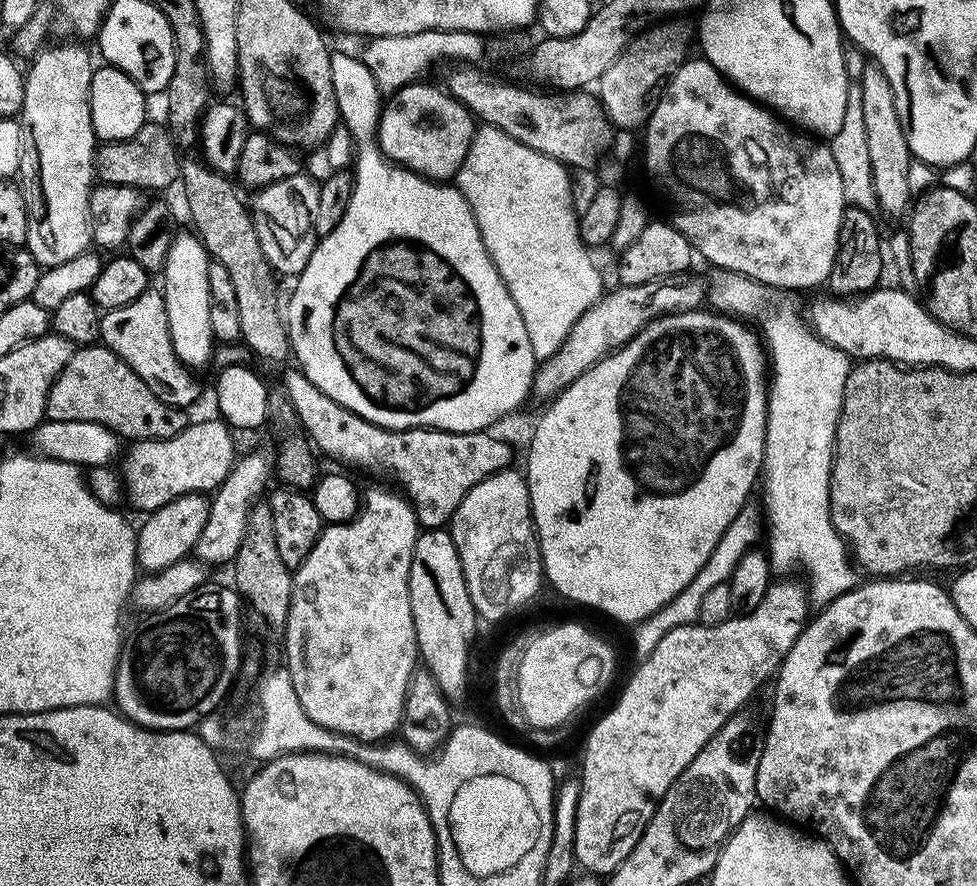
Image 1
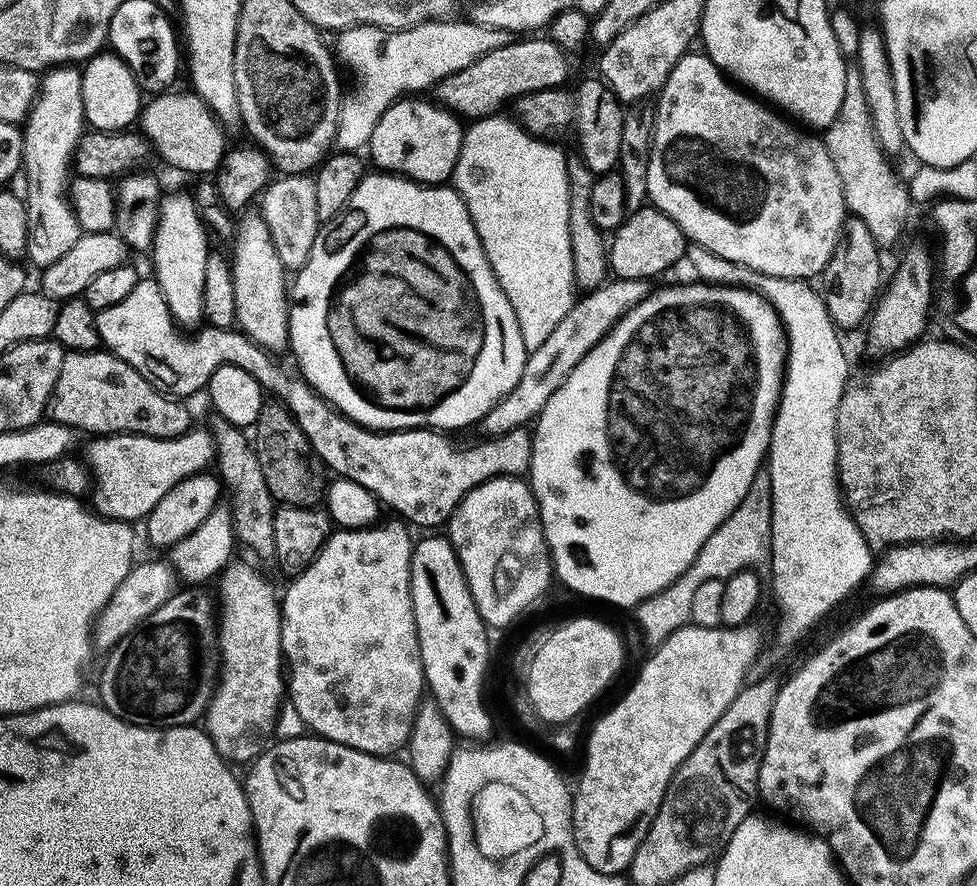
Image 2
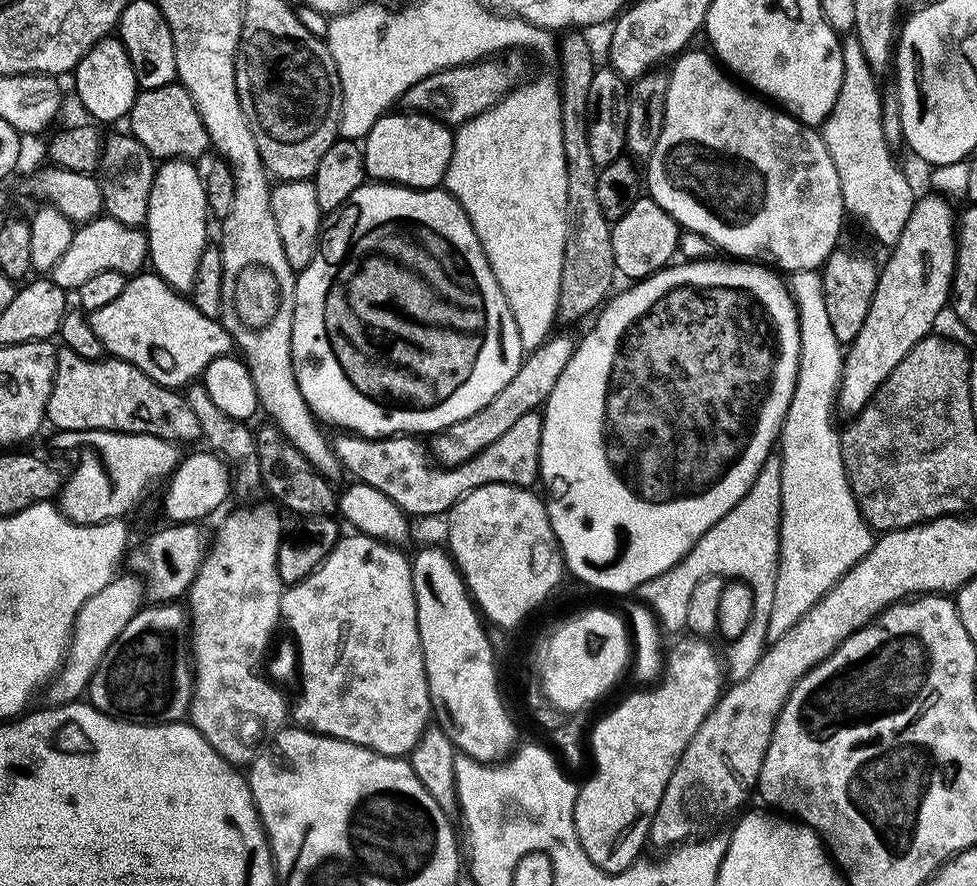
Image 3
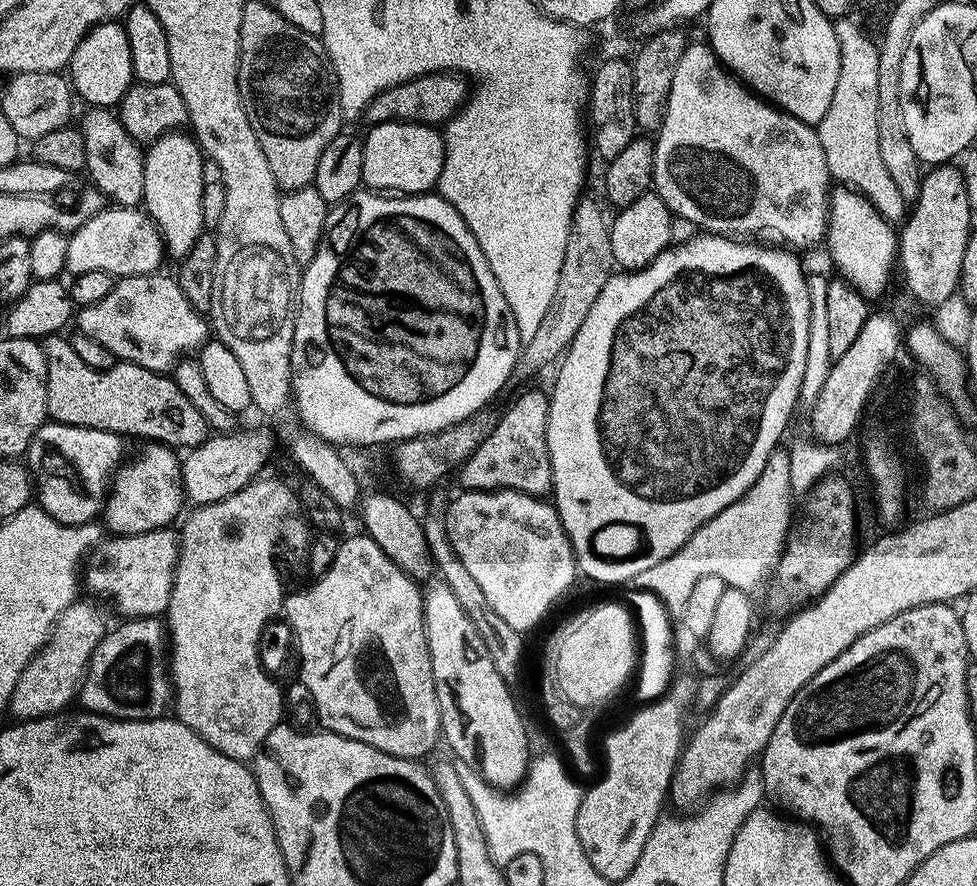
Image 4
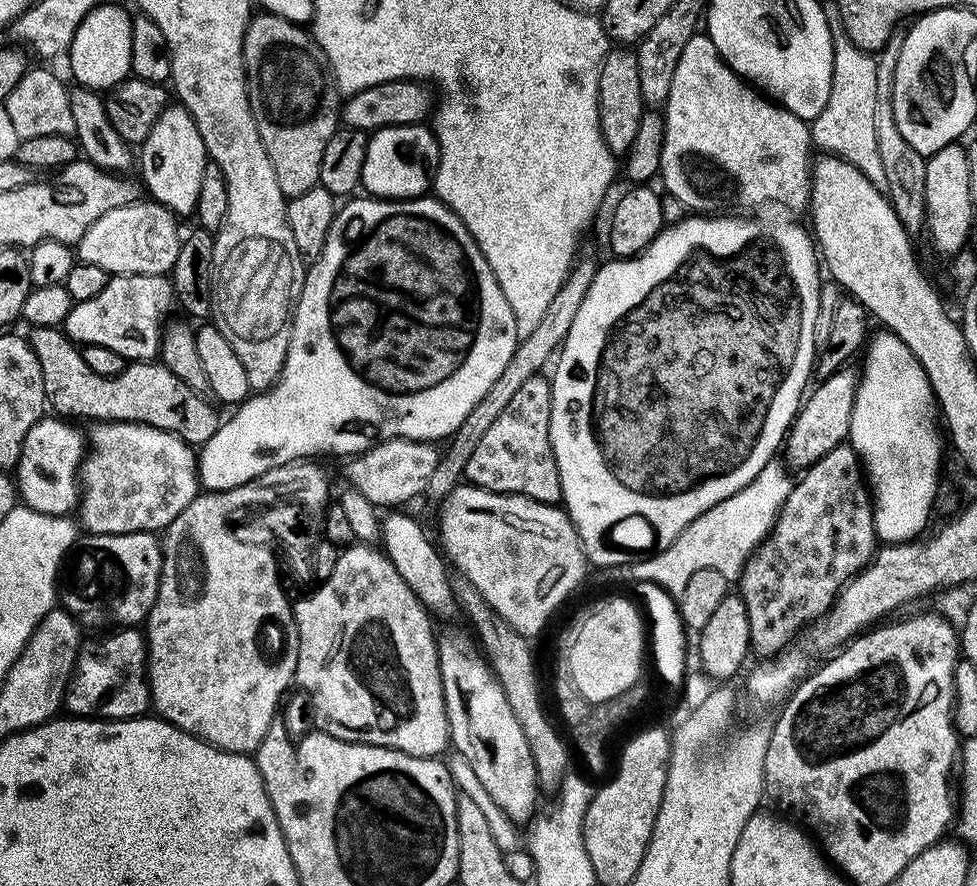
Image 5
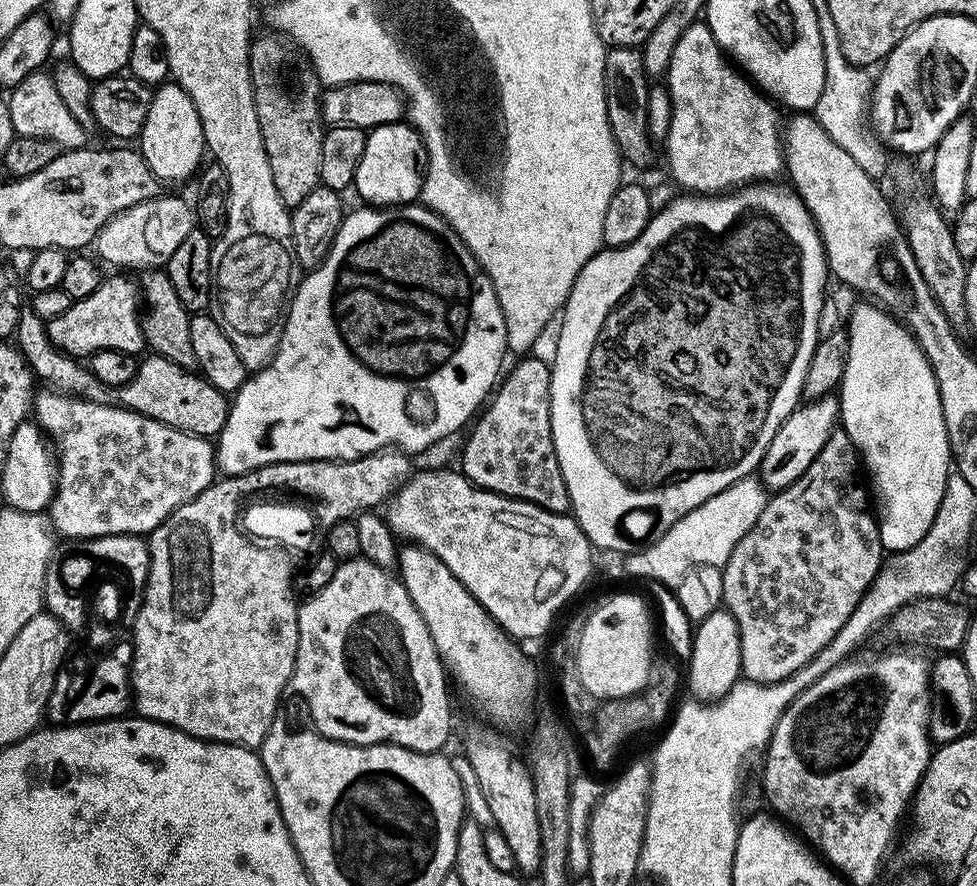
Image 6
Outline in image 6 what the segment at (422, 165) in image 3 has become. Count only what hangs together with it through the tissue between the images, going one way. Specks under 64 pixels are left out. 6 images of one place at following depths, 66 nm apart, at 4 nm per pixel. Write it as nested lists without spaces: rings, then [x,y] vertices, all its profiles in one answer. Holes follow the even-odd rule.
[[[411,123],[383,124],[371,129],[357,164],[354,191],[368,206],[399,206],[413,203],[422,192],[422,141]]]

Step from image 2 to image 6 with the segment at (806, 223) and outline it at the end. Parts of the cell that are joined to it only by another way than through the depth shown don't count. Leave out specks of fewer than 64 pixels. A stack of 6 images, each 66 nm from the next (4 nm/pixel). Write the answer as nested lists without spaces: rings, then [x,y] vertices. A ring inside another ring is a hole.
[[[697,22],[686,26],[686,30],[682,33],[682,38],[678,38],[678,46],[674,46],[674,55],[670,57],[666,87],[669,98],[672,100],[672,117],[670,118],[669,134],[666,139],[666,146],[668,146],[668,168],[672,171],[673,178],[684,187],[684,190],[692,194],[727,194],[753,182],[775,181],[779,177],[776,175],[779,172],[781,174],[785,171],[784,146],[782,143],[782,116],[780,120],[779,114],[776,113],[778,111],[777,105],[769,97],[765,96],[748,79],[747,75],[741,74],[733,67],[724,49],[721,48],[720,44],[714,38],[714,34],[709,30],[707,23]]]

